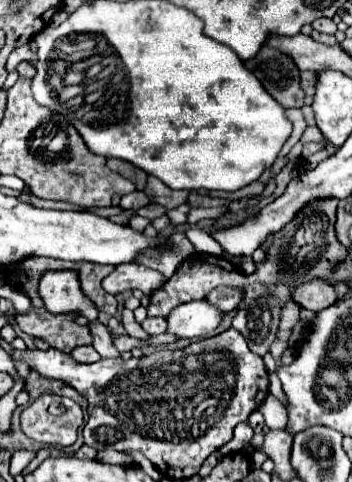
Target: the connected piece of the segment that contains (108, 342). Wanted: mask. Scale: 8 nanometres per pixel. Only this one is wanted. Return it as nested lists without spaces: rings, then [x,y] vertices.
[[[94,321],[94,323],[88,323],[90,331],[92,331],[92,337],[94,337],[94,343],[92,347],[102,355],[102,357],[118,357],[118,349],[114,347],[114,341],[112,341],[112,335],[110,331],[100,323],[100,321]]]

